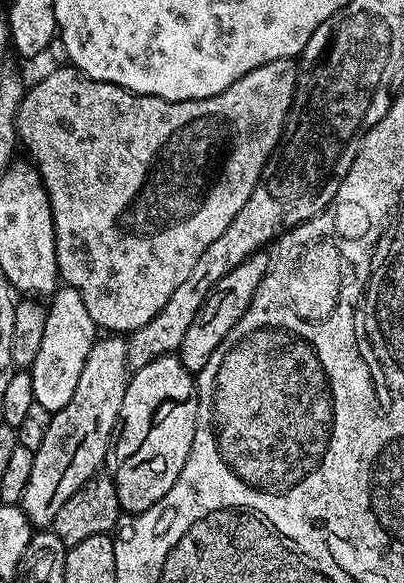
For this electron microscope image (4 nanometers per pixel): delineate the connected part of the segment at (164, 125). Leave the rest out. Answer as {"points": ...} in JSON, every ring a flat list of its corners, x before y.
{"points":[[293,58,272,60,260,68,252,68,240,80,236,80,224,92,216,96,208,96,200,100,160,100,147,94,133,94,131,90,120,88,116,84,108,84,100,80,92,80,69,64,63,64,59,70,46,74,34,87,25,91,18,109,18,137,21,145,26,145,29,157,38,168,44,188,50,197,52,220,54,221,54,239,56,240,56,256,61,281,72,287,84,300,84,308,88,308,88,316,92,316,95,327,106,332,133,332,144,328,164,304,168,304,168,296,188,280,192,268,196,268,196,260,208,252,208,244,220,240,224,236,224,228,236,220,236,212,248,204,248,196,252,196,252,188,260,180,266,161,278,147,282,138,282,129,286,126,286,118,290,115,290,106,294,103,294,93,298,87,298,68]]}

